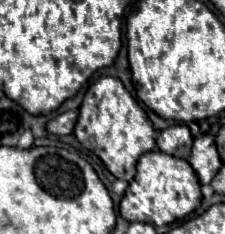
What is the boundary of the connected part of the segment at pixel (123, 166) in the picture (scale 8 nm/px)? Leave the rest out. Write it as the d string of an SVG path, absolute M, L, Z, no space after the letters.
M100 76L86 90L82 106L78 110L74 136L86 150L92 150L118 180L124 182L130 182L134 178L136 160L156 146L156 132L152 128L150 118L140 108L140 104L130 96L124 84L112 76Z

